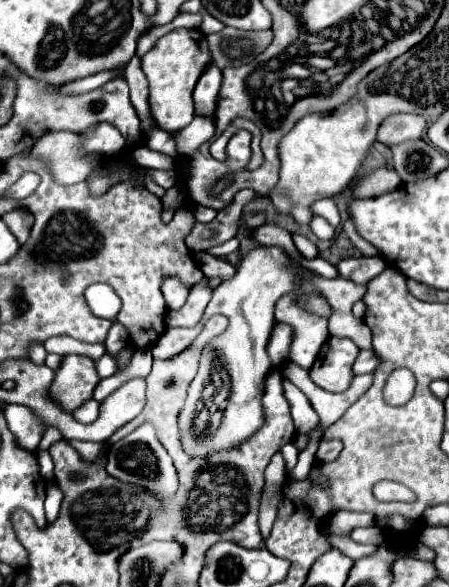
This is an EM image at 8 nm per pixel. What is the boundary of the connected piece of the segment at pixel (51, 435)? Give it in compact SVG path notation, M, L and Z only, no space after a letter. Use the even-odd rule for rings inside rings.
M56 427L48 428L40 441L40 445L38 447L38 451L47 450L53 443L62 439L62 435Z

